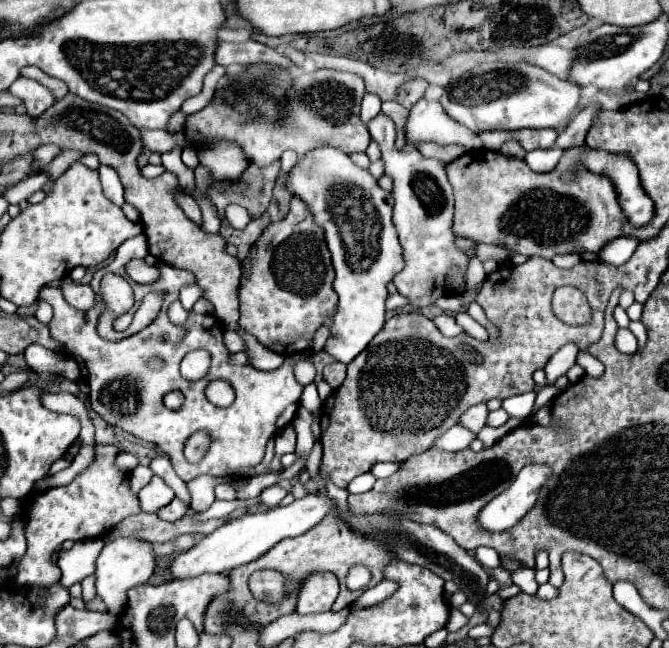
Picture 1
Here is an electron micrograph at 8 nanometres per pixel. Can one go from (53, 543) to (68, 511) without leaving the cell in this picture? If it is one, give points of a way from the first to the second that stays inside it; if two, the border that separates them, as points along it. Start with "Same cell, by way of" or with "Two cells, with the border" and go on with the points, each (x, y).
Same cell, by way of (52, 538), (55, 526)

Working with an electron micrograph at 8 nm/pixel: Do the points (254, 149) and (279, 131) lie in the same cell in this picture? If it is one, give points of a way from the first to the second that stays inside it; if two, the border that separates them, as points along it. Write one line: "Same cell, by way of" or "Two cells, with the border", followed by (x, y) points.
Same cell, by way of (265, 136)

